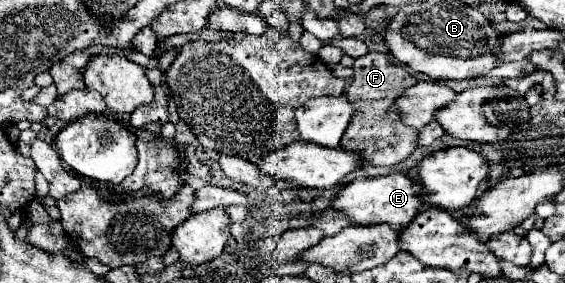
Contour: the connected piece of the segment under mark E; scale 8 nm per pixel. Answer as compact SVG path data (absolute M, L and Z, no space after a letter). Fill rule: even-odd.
M401 172L389 174L389 176L377 176L377 178L357 178L337 192L335 200L331 202L331 208L347 212L349 222L359 226L375 226L375 224L407 226L419 212L419 206L421 206L419 192L421 192L421 186Z

